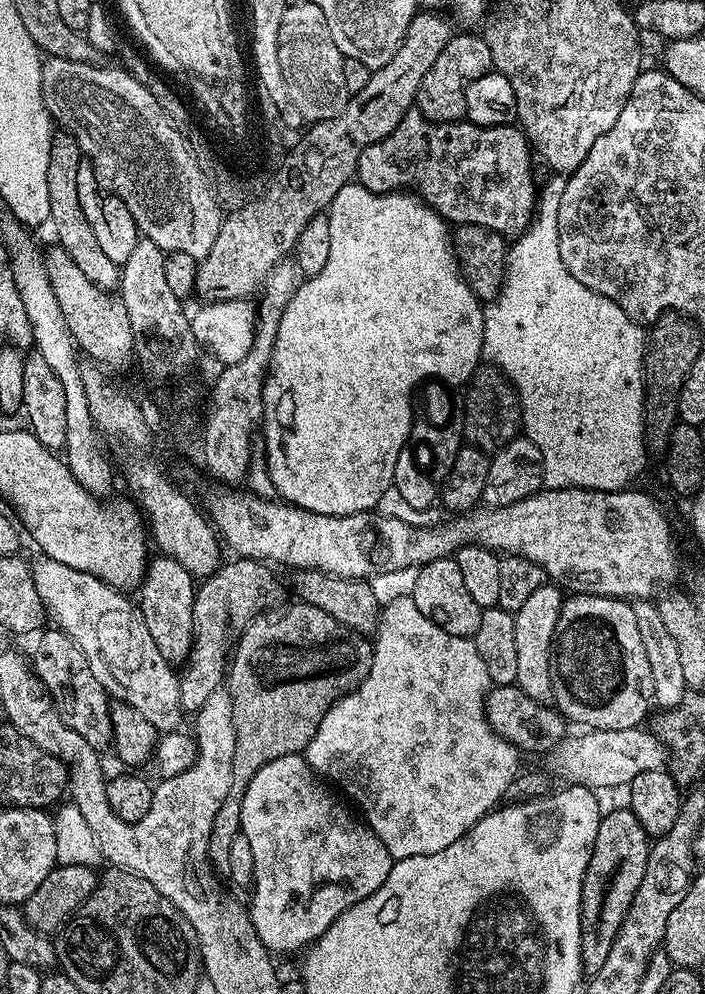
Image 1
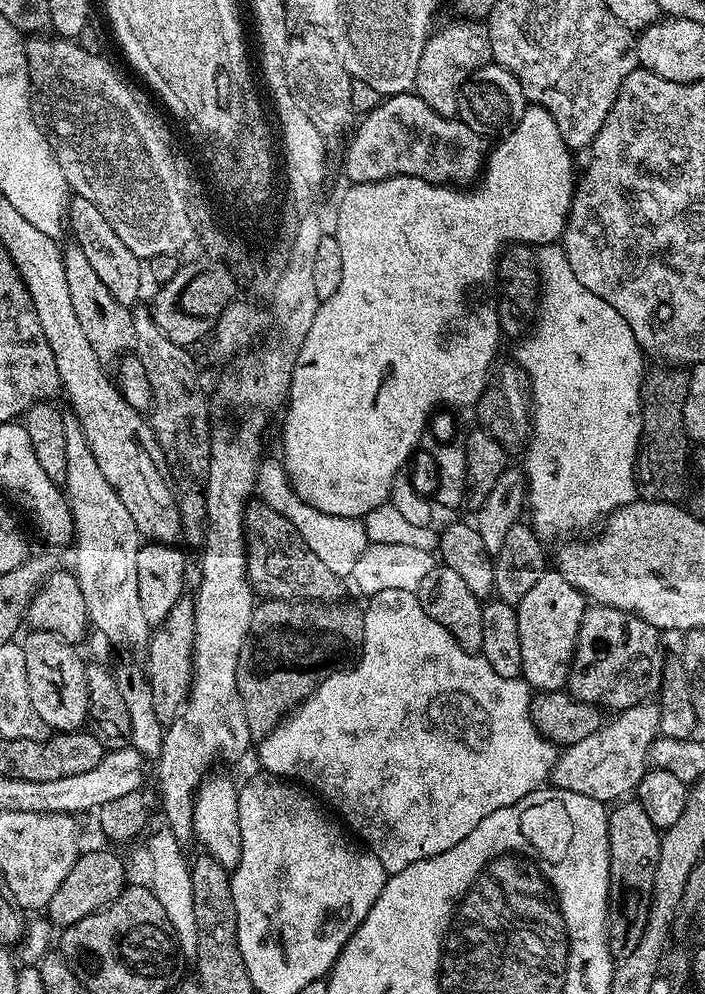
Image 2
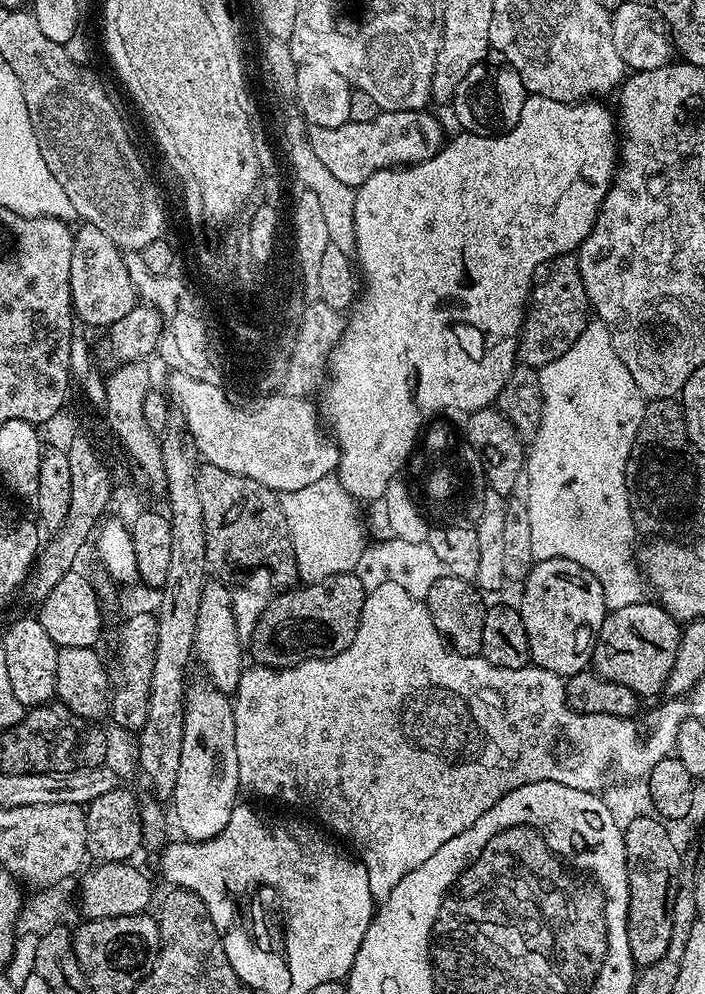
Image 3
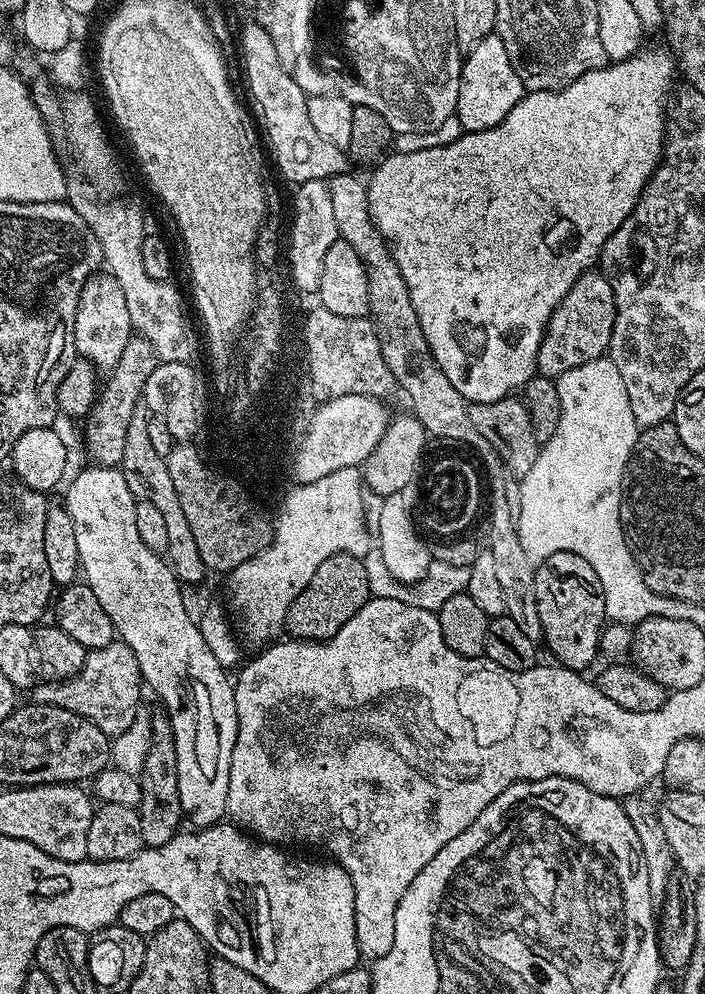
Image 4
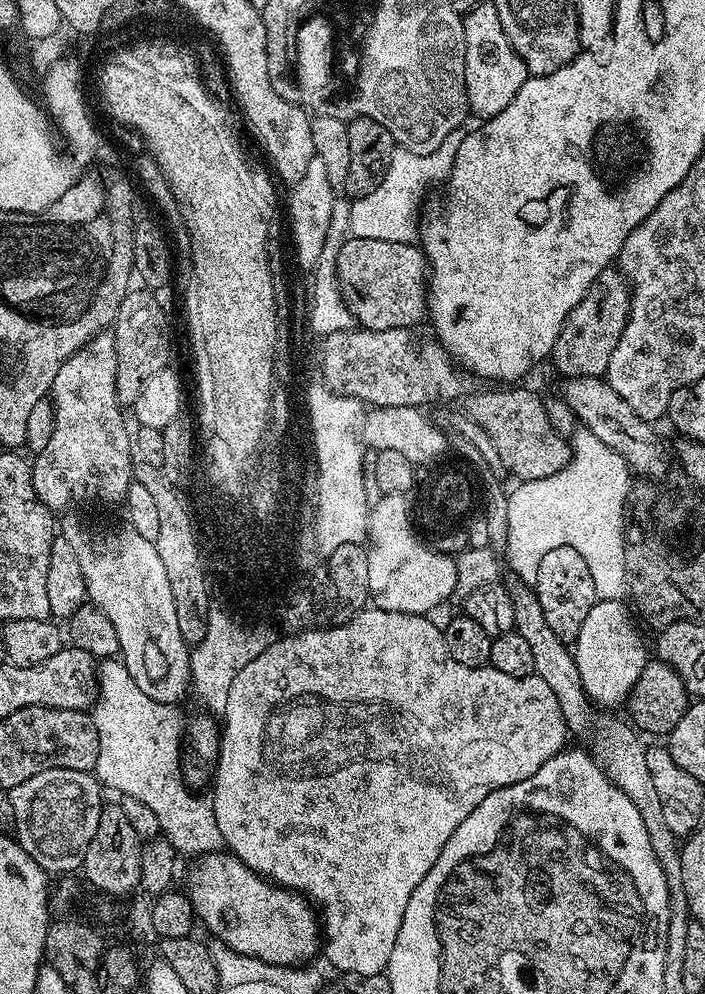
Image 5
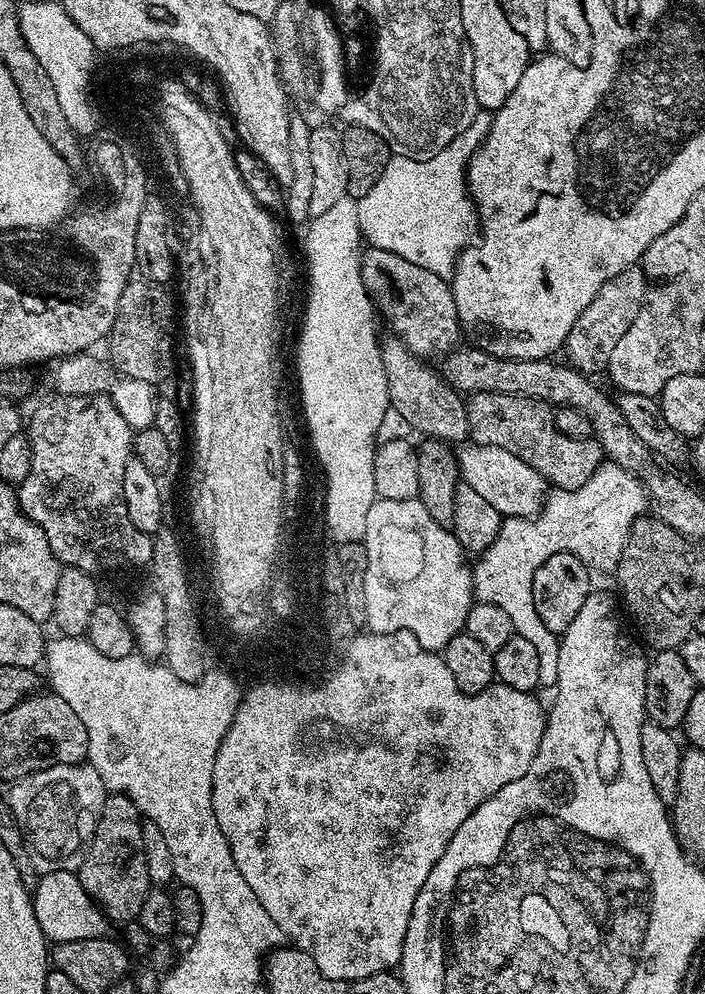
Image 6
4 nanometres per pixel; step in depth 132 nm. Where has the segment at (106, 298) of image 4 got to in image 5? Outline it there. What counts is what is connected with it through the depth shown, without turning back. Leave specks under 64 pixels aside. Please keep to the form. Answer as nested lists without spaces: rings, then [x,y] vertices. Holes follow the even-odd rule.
[[[105,330],[92,340],[89,340],[84,347],[79,348],[75,354],[70,358],[66,358],[66,362],[62,366],[62,370],[58,370],[58,378],[54,378],[52,383],[52,391],[50,399],[52,407],[56,410],[56,417],[52,423],[52,433],[46,442],[46,446],[40,452],[35,453],[34,459],[31,461],[32,466],[32,481],[34,482],[34,490],[38,494],[38,498],[48,508],[59,510],[64,508],[67,504],[72,504],[75,500],[101,500],[104,504],[117,504],[119,505],[125,498],[128,497],[128,488],[134,483],[134,440],[130,435],[130,428],[124,425],[124,412],[118,394],[116,393],[116,367],[118,366],[118,358],[114,350],[114,338],[111,331]]]

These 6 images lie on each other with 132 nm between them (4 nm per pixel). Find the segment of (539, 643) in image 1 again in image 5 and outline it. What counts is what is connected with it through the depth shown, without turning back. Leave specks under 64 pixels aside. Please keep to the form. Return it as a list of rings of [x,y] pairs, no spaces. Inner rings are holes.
[[[551,548],[536,568],[534,591],[542,606],[542,614],[546,614],[550,630],[554,630],[554,634],[558,634],[562,641],[575,642],[578,630],[582,630],[582,622],[586,622],[598,599],[596,577],[590,574],[588,560],[573,548]]]

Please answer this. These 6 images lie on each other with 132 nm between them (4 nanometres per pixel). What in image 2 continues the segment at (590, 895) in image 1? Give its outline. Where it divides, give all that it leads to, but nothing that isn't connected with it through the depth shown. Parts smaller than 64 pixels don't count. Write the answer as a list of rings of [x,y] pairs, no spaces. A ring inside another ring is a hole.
[[[635,798],[625,799],[615,805],[616,809],[608,812],[608,849],[610,850],[610,886],[608,887],[608,945],[613,957],[623,958],[634,954],[638,942],[642,942],[642,934],[646,930],[648,910],[652,899],[652,883],[654,870],[658,866],[660,853],[661,829],[650,822],[646,810],[642,810],[640,801]]]

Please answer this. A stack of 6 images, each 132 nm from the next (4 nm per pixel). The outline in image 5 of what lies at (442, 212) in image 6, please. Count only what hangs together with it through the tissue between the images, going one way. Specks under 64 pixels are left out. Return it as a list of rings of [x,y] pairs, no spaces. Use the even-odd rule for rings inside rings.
[[[463,127],[450,130],[450,134],[446,134],[446,142],[442,142],[442,146],[438,146],[438,150],[430,154],[414,154],[405,148],[396,147],[382,182],[378,182],[378,186],[374,186],[370,194],[355,197],[351,201],[348,232],[358,238],[382,238],[382,242],[413,243],[418,236],[418,221],[422,216],[420,207],[424,204],[424,195],[435,184],[443,185],[447,181],[454,166],[454,158],[458,154],[458,146],[462,146],[464,134]]]

